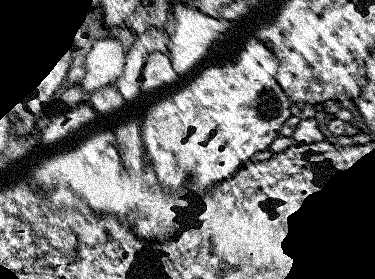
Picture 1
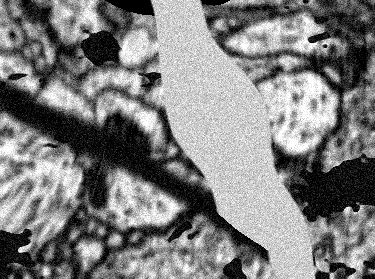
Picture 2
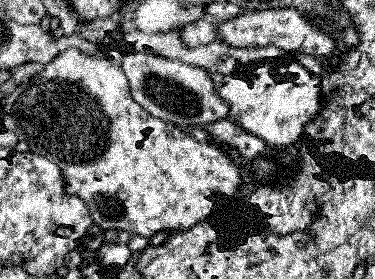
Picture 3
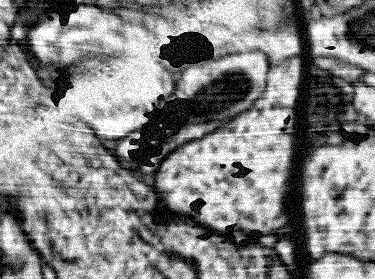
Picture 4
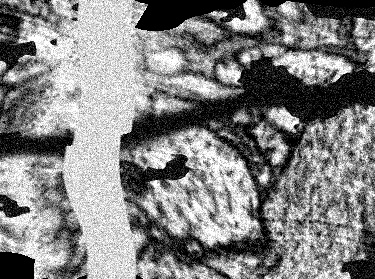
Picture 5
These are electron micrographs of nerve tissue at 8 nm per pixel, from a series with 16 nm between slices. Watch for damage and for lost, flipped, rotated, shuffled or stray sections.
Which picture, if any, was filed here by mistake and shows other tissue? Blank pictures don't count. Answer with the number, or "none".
none

